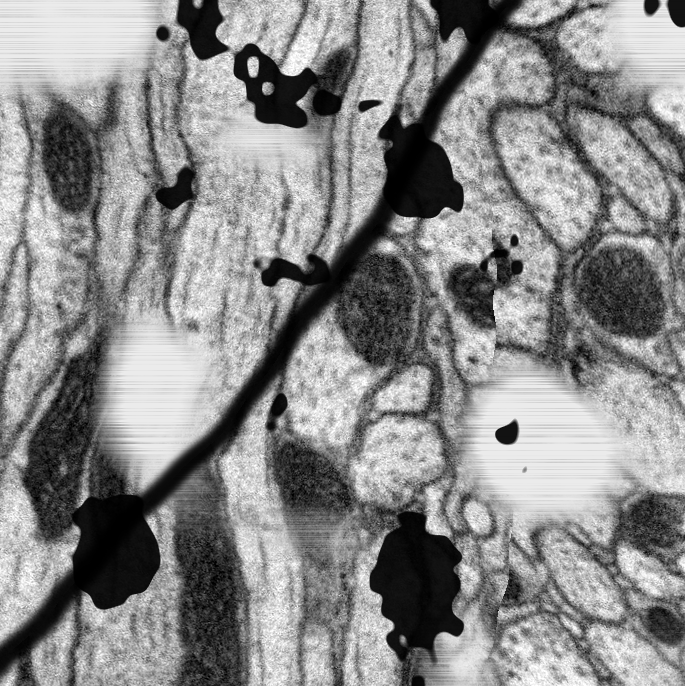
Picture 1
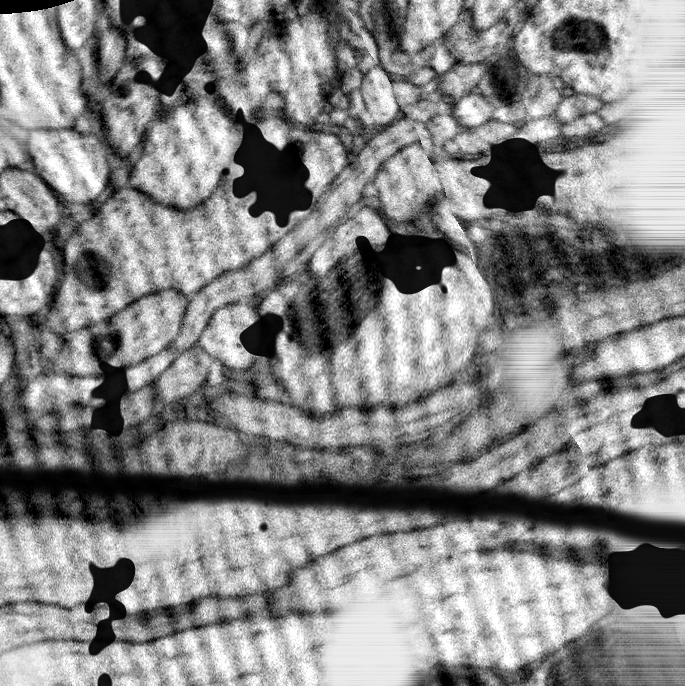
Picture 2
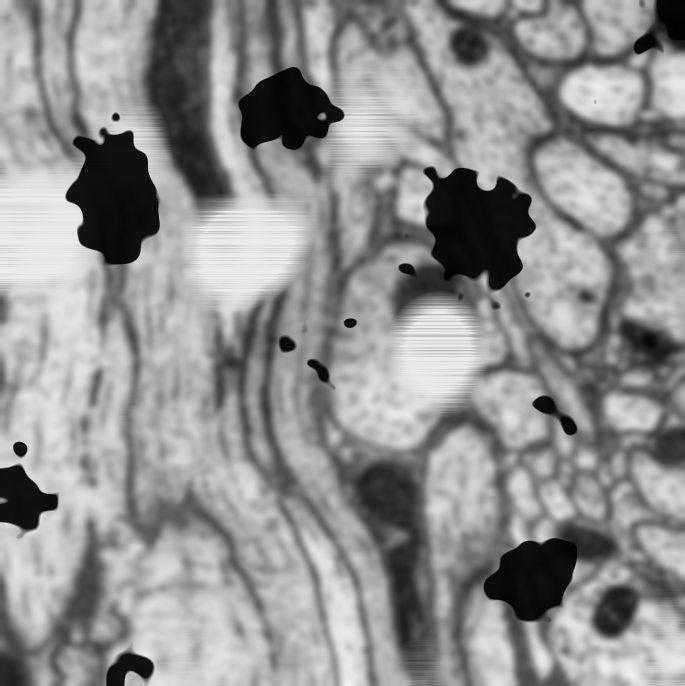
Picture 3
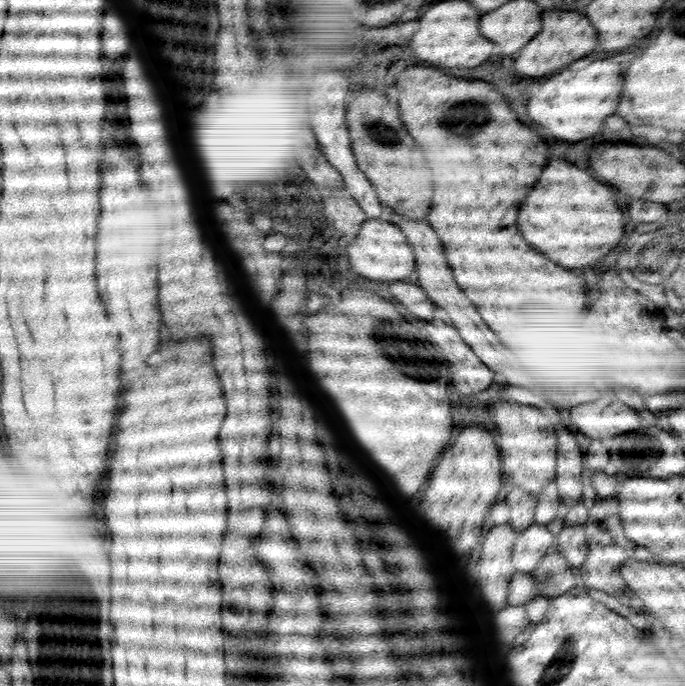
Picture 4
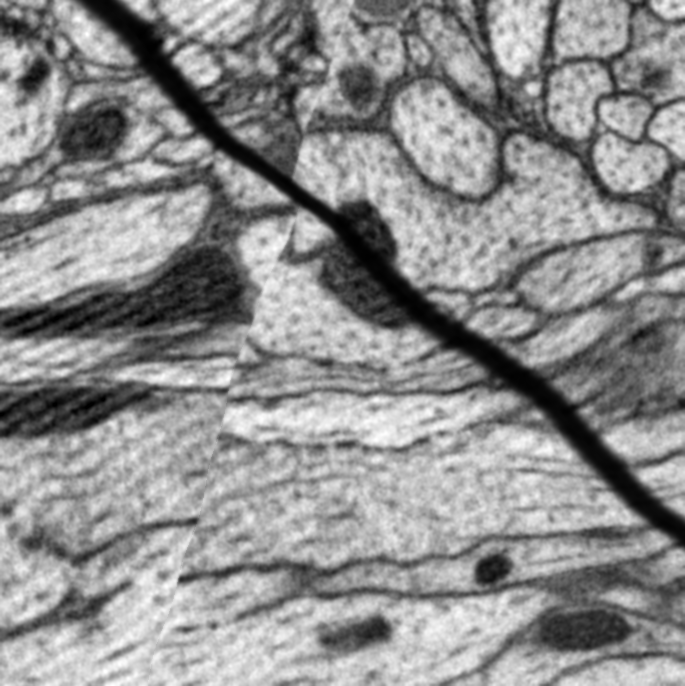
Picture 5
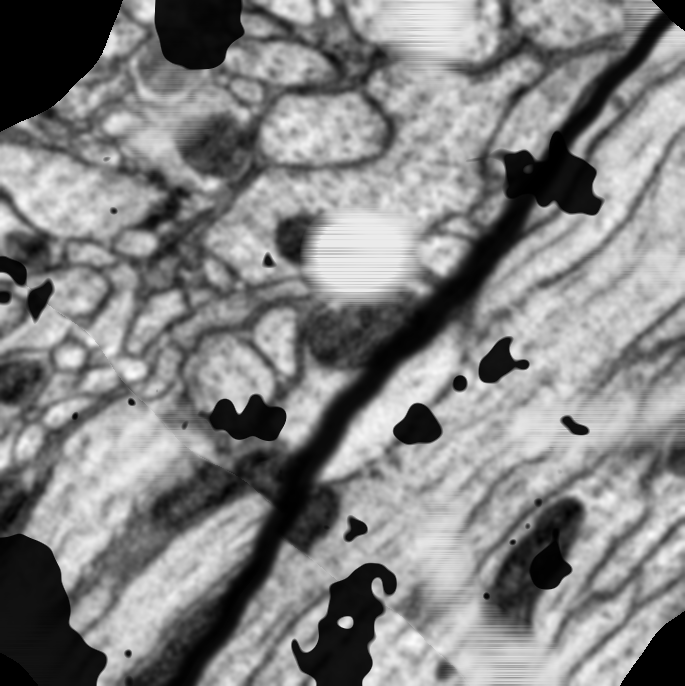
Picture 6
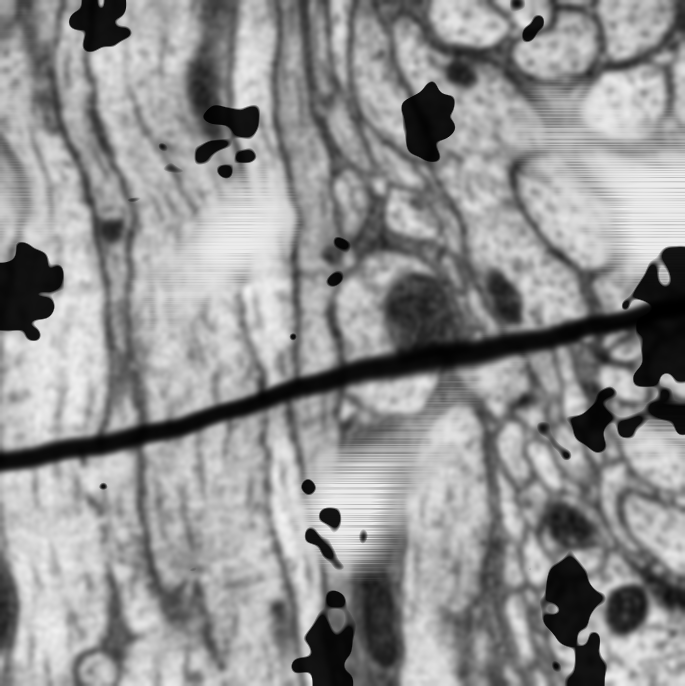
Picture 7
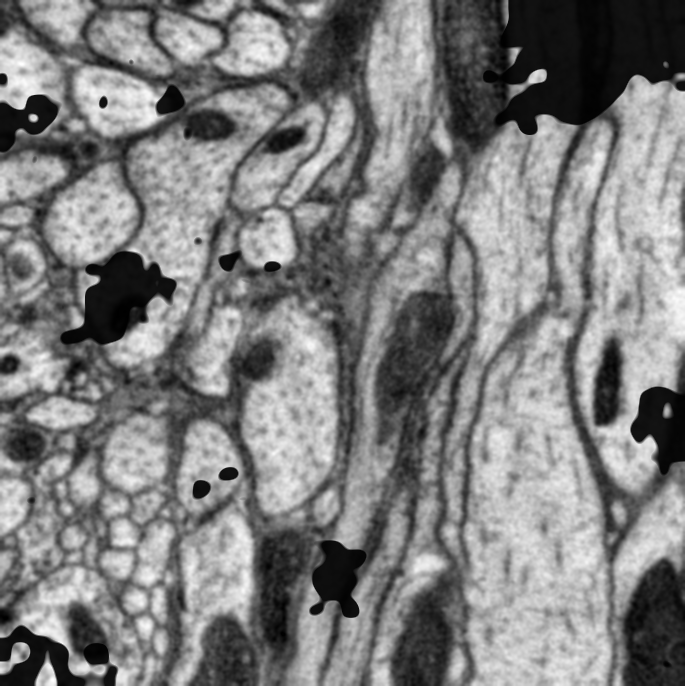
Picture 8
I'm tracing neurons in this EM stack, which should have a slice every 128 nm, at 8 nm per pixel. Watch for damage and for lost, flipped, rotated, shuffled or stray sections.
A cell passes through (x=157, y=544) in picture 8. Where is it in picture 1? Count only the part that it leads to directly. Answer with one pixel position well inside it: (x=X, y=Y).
(x=465, y=474)

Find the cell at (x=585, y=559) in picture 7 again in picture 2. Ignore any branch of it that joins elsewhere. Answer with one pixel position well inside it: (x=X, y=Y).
(x=541, y=99)

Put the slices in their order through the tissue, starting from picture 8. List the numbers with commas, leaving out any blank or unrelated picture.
8, 4, 2, 3, 7, 5, 6, 1

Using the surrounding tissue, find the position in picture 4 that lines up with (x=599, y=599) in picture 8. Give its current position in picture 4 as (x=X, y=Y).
(x=120, y=581)

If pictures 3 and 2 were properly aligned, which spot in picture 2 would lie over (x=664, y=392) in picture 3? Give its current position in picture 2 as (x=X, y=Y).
(x=358, y=67)

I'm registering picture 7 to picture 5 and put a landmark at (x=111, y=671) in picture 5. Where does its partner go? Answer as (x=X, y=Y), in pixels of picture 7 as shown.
(x=46, y=662)

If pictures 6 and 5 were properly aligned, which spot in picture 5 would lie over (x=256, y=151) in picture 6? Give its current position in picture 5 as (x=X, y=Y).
(x=392, y=117)

